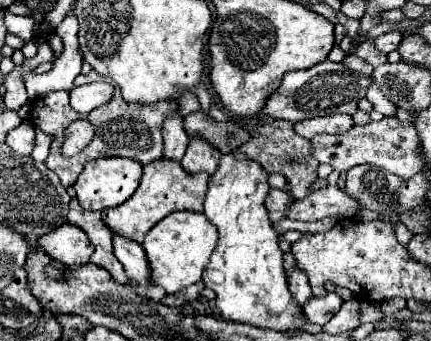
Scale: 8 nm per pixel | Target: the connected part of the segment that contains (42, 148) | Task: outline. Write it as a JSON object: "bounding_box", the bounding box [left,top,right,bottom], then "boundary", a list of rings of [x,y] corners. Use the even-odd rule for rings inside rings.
{"bounding_box":[31,128,51,162],"boundary":[[[35,128],[35,134],[37,134],[37,142],[35,142],[35,148],[33,148],[31,156],[33,156],[33,160],[43,162],[43,160],[47,158],[47,154],[49,154],[49,148],[51,148],[51,138],[49,138],[45,132],[41,132],[39,128]]]}

